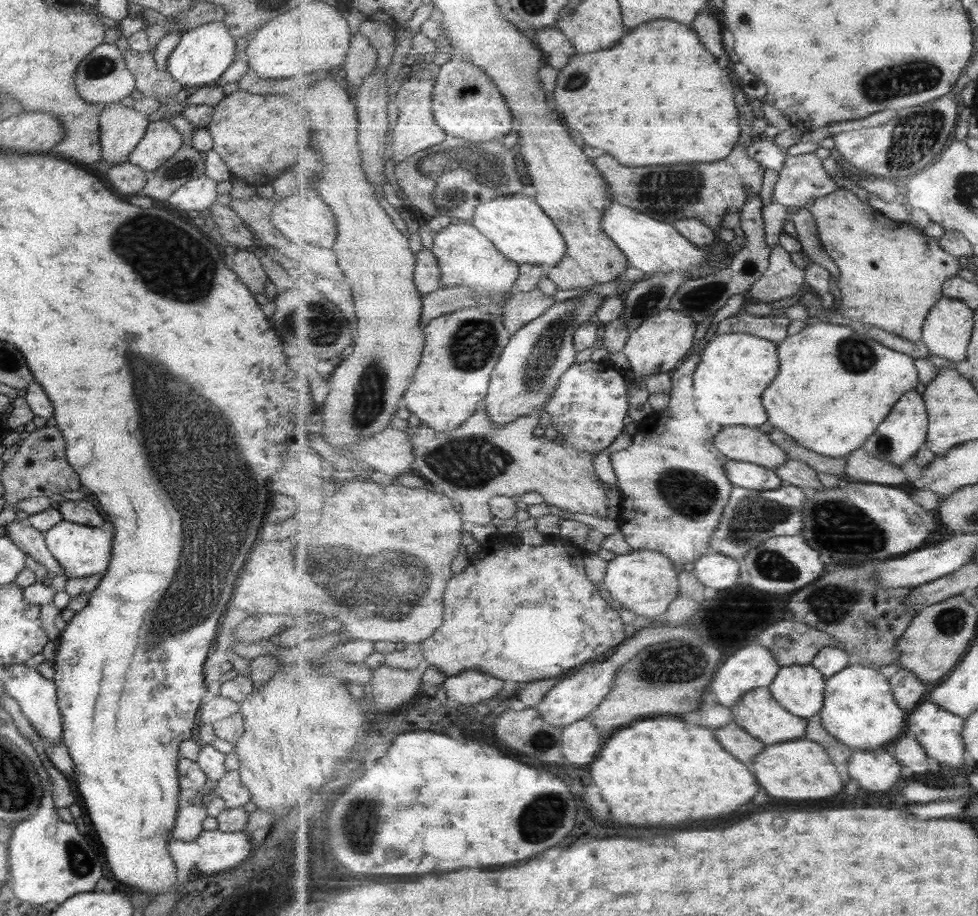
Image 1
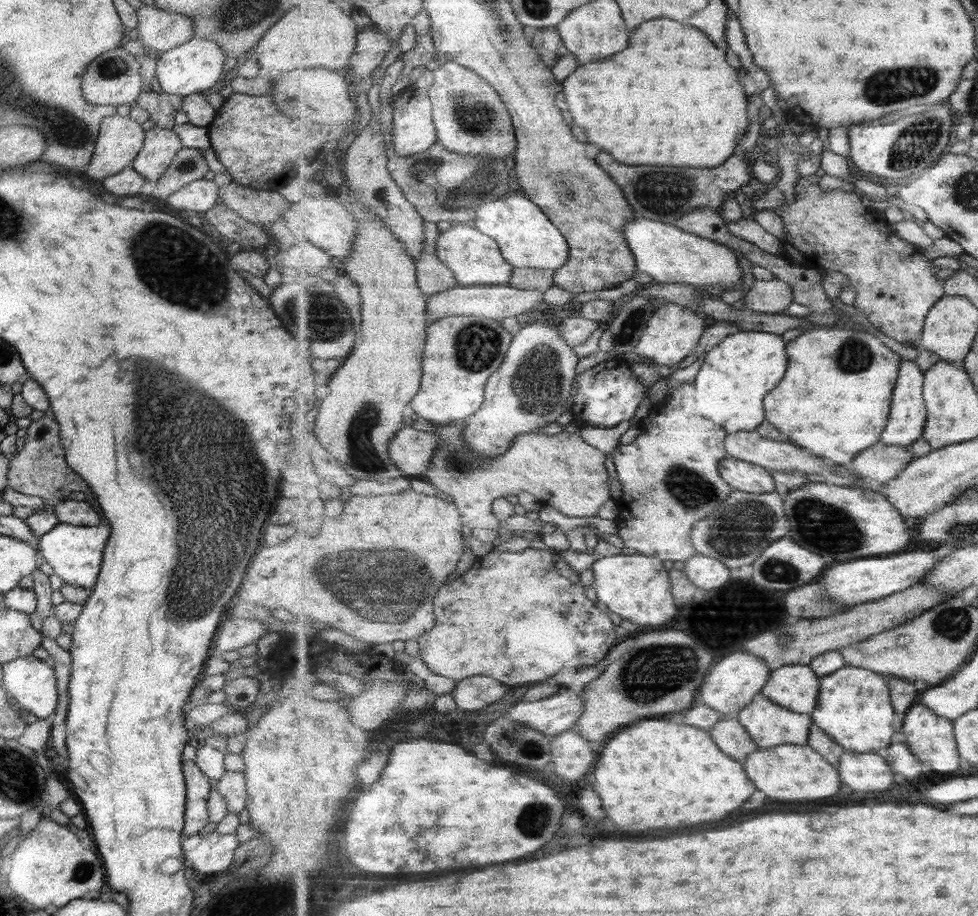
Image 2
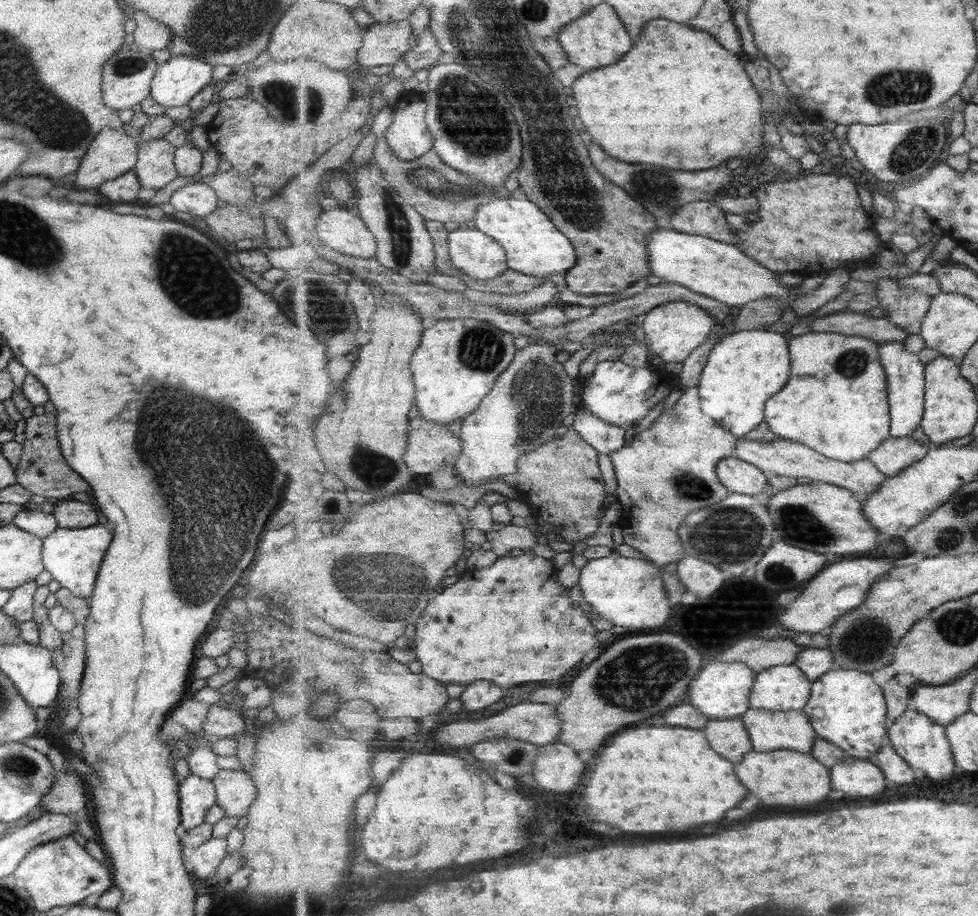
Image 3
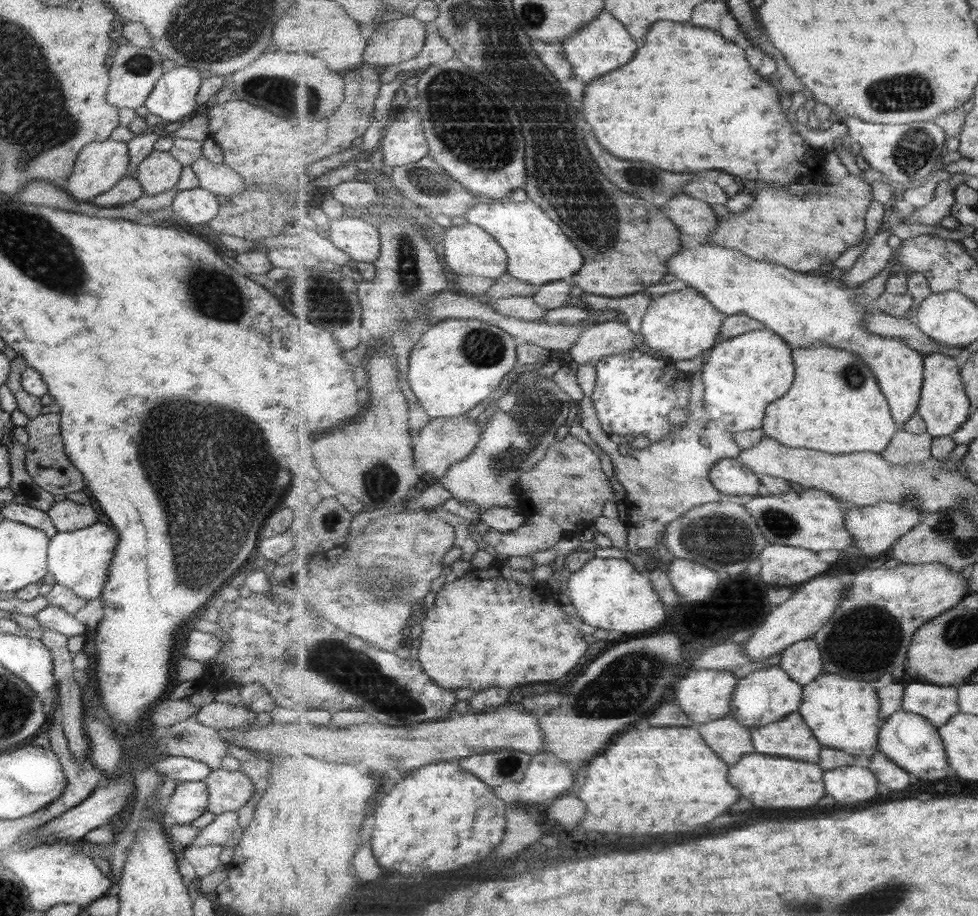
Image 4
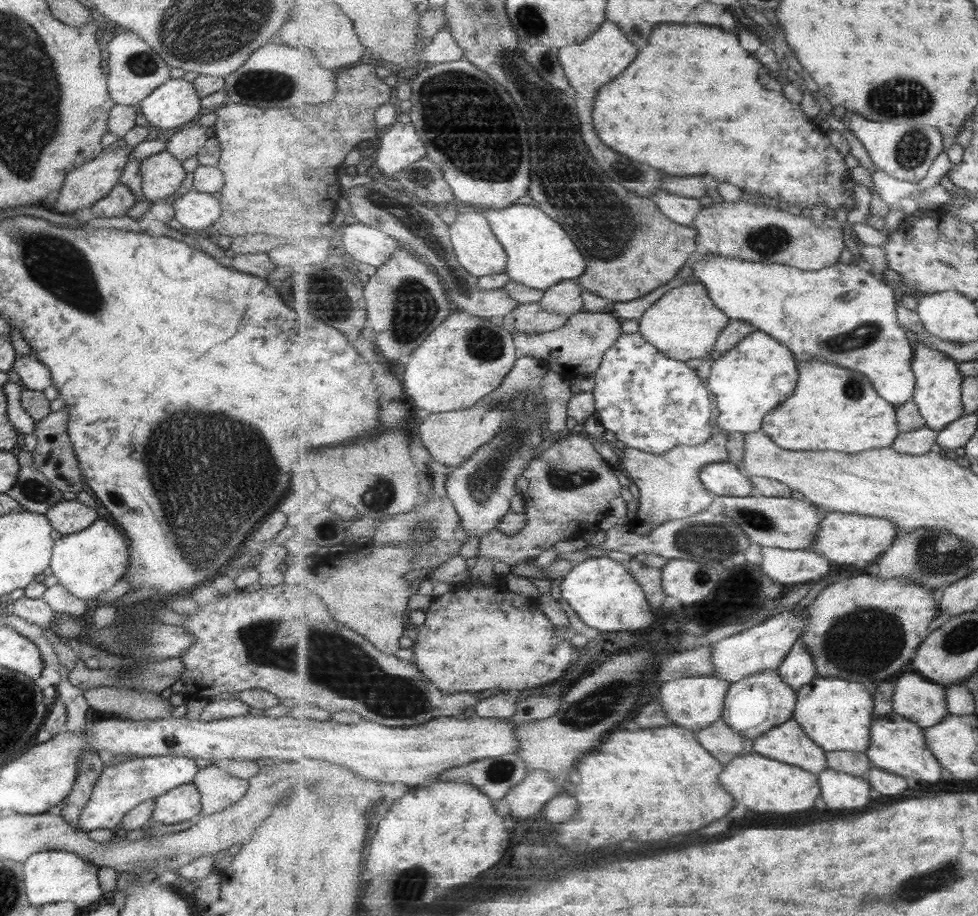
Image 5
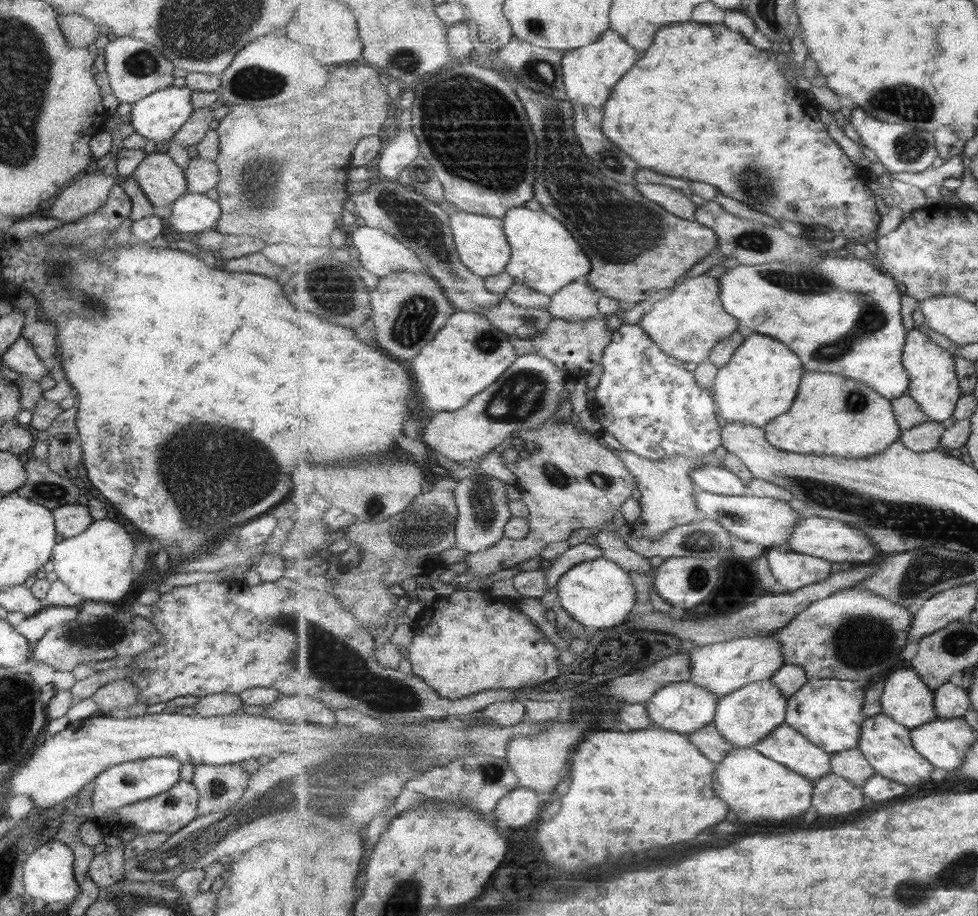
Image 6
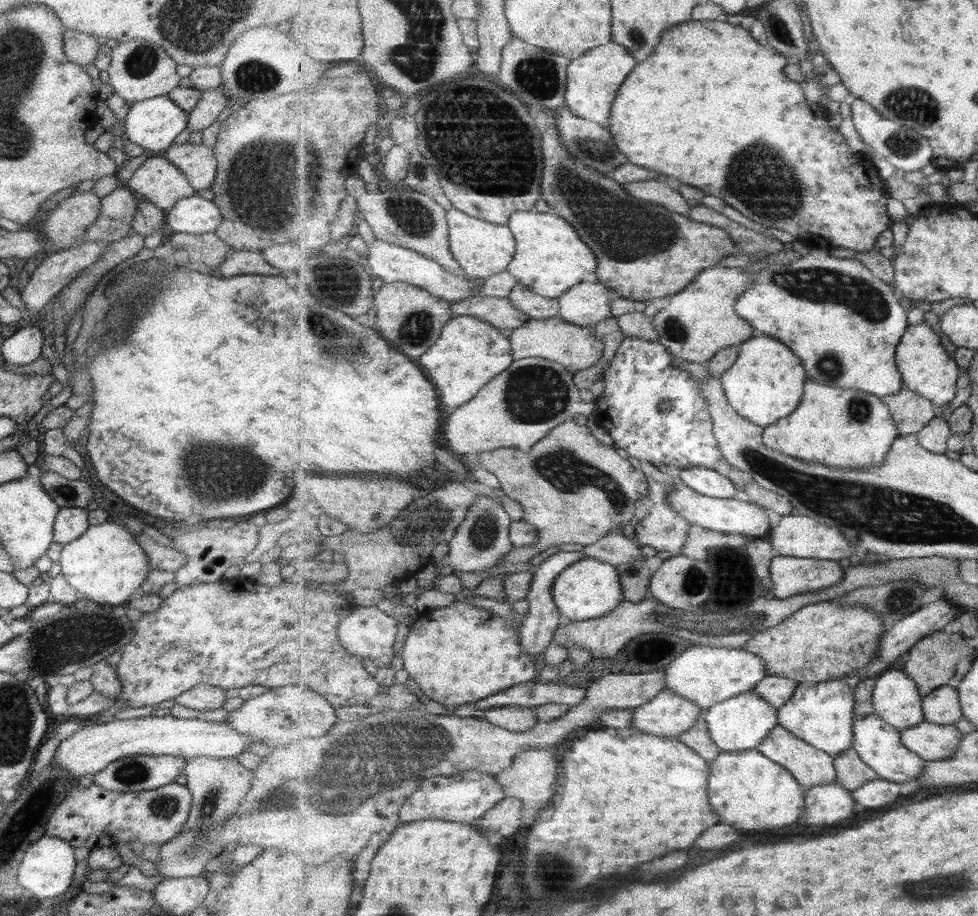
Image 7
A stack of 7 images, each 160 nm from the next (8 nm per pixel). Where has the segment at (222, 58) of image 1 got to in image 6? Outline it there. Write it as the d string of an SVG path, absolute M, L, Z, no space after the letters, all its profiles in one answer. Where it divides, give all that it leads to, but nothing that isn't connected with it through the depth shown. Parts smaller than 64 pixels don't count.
M175 87L156 90L132 104L130 125L145 140L169 140L191 114L190 90Z

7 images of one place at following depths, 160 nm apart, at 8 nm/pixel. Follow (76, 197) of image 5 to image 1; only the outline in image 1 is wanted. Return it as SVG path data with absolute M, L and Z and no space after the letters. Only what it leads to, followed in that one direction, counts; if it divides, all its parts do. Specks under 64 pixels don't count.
M117 102L103 104L104 109L98 118L98 141L100 142L100 160L102 169L123 162L128 162L128 156L143 138L148 117L132 108L120 105Z

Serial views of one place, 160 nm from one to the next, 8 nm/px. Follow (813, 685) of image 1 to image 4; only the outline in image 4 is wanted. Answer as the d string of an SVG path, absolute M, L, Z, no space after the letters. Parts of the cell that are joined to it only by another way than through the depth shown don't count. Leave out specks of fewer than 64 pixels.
M780 665L752 672L742 677L735 688L730 717L742 722L750 730L754 726L767 726L772 722L779 722L788 714L798 712L804 690L804 686L795 682Z

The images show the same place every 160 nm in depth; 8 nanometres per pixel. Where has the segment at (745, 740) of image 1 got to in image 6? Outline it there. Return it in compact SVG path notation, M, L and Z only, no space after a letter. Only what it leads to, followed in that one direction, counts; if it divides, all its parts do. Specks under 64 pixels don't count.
M713 722L710 725L704 726L702 729L696 730L688 735L695 746L702 750L702 753L707 758L720 763L735 747L723 735Z

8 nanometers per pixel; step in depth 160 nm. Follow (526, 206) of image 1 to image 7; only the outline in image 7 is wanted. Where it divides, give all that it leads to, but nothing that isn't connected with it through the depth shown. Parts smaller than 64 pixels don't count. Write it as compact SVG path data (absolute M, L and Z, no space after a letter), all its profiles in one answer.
M521 210L511 215L508 225L518 242L518 250L508 271L519 283L541 296L558 299L583 282L587 272L595 273L598 269L598 258L594 250L587 248L577 230L555 212Z

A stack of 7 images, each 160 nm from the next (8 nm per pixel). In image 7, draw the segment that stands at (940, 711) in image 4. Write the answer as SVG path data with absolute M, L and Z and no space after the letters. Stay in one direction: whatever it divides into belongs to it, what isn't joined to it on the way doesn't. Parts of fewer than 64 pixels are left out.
M903 669L882 672L876 680L873 704L875 714L901 730L926 720L918 683Z

